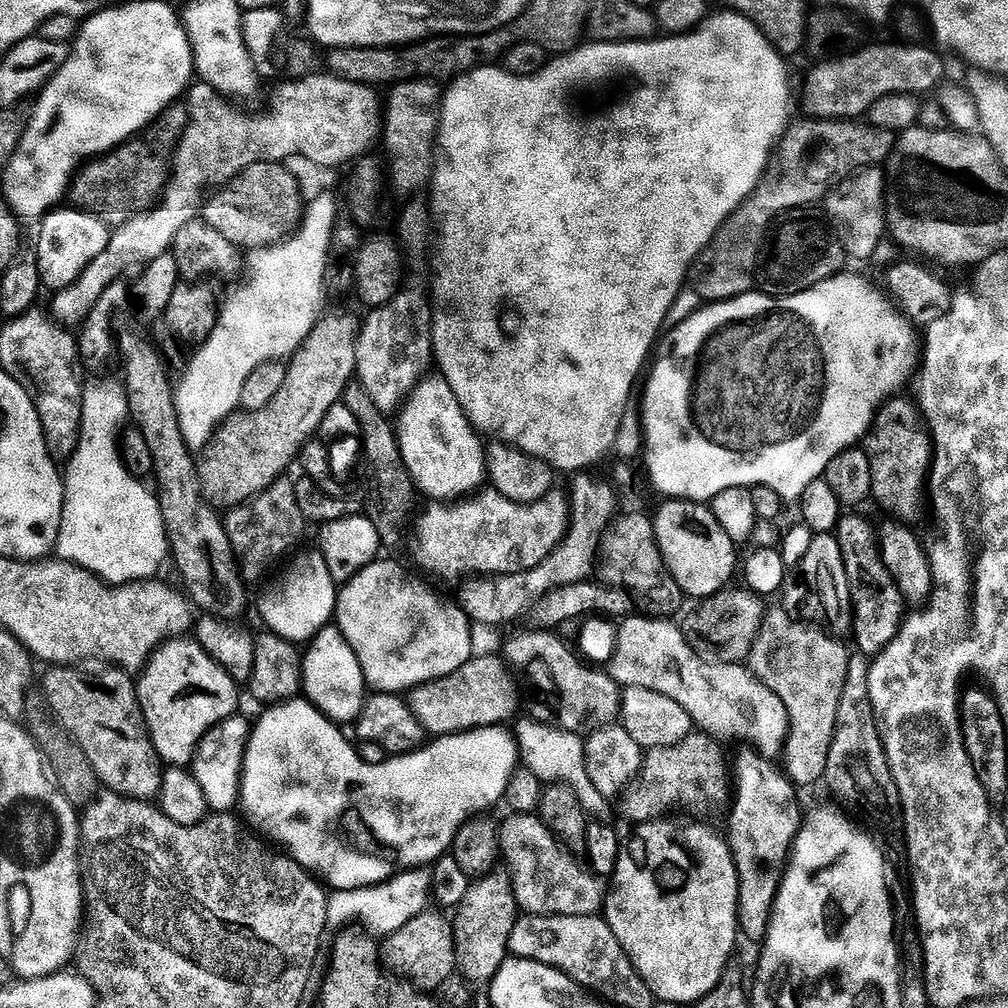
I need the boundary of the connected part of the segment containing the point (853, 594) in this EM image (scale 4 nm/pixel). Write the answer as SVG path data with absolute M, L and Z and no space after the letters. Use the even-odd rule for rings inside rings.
M879 555L873 556L870 561L861 567L856 560L847 565L848 581L850 583L850 607L852 606L852 636L856 639L859 655L875 658L880 652L886 650L900 632L900 625L906 617L905 593L901 592L899 585L887 565Z

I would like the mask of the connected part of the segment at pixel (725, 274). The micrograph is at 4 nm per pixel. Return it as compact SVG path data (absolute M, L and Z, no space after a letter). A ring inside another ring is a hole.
M805 119L805 124L793 123L789 127L788 131L784 133L778 147L775 149L774 155L769 159L768 168L764 172L764 176L758 182L758 186L754 191L745 198L742 203L736 207L736 209L728 215L728 220L721 226L718 231L716 231L716 236L711 240L707 246L704 247L704 251L701 252L700 257L697 258L694 263L692 263L690 269L690 288L693 288L698 295L704 299L704 302L719 302L721 300L733 300L739 296L745 296L747 292L753 291L756 288L756 263L758 262L758 254L760 253L760 248L764 244L764 237L768 235L768 229L784 215L785 212L795 212L797 210L808 210L811 204L816 204L825 199L828 193L836 187L837 184L843 182L843 180L848 179L849 176L865 169L865 168L875 168L877 166L883 165L887 161L888 157L893 155L894 149L897 147L898 140L891 131L886 129L873 127L871 123L868 122L857 122L855 119Z

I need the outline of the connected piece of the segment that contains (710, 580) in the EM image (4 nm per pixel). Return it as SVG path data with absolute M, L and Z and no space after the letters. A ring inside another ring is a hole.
M667 499L653 515L655 540L666 571L685 597L701 600L727 587L736 568L735 537L716 520L711 507L693 500Z

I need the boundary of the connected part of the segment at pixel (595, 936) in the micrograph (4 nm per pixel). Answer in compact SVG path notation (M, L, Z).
M529 916L517 919L508 951L518 960L537 960L565 972L567 968L594 968L590 984L612 984L624 968L632 963L622 950L618 938L610 930L608 921L595 916Z

